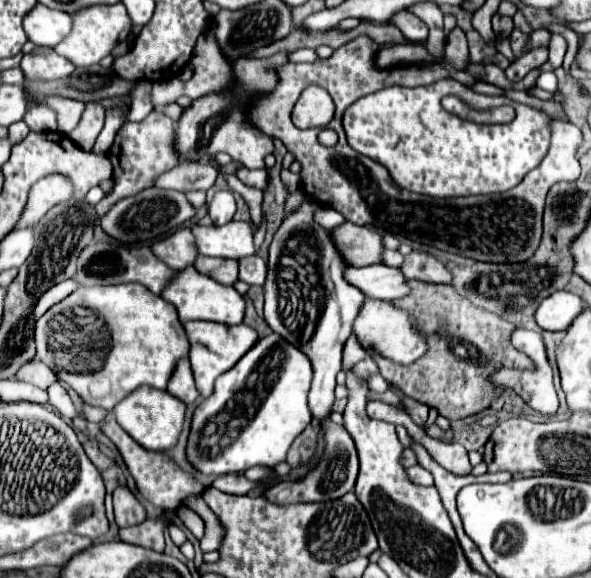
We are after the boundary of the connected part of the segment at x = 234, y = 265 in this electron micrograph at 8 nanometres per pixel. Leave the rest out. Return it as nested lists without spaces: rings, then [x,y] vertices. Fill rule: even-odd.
[[[199,255],[193,267],[199,273],[203,273],[223,285],[235,285],[239,279],[239,263],[235,259],[219,259],[219,257]]]

